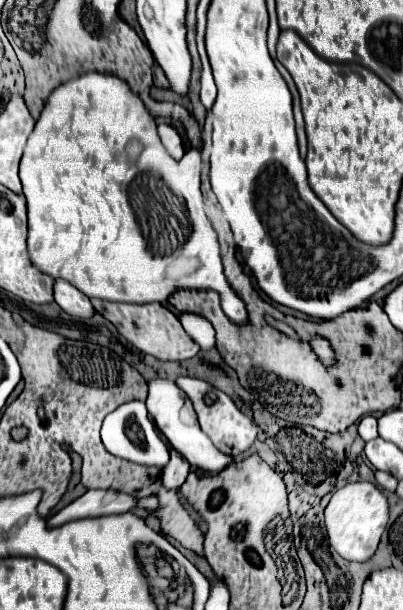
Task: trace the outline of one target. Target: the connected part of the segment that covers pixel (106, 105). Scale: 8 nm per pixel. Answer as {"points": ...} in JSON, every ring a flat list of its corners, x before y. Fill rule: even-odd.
{"points":[[88,72,88,74,82,74,62,86,58,86,36,126,34,126,34,132,32,136,28,138,28,144,26,144,26,150,24,150,24,156,20,160,20,180,22,180,22,186,24,186,24,196,28,200,28,252,30,252,30,260,32,264,46,272,48,276,52,278,64,278,68,280,72,286,76,286,78,290,82,290,88,298,102,298,102,300,112,300,112,302,132,302,132,304,144,304,144,302,166,302,168,294,176,288,210,288,210,290,216,290,220,294,221,307,224,313,229,319,242,326,248,322,248,310,246,310,246,304,244,300,232,290,232,286,228,284,226,276,224,276,224,268,222,268,222,260,220,260,220,246,218,246,218,240,216,240,216,232,204,212,204,202,202,202,202,194,200,194,200,170,202,170,202,156,200,156,200,150,198,148,192,148,184,154,184,160,176,162,172,160,164,146,160,144,160,138,156,134,156,126,154,126,154,118,150,116,150,112,146,110,144,102,132,94,132,90,128,88,128,84,112,74,100,74,100,72],[132,138,138,138,142,144,144,144,144,150,138,158,136,164,132,164,128,158,126,158,126,152,124,152,124,146,128,140],[152,178,152,180,162,180,164,182,164,188,168,188,172,194,176,194,176,198,144,198,148,192,146,188,146,180]]}

